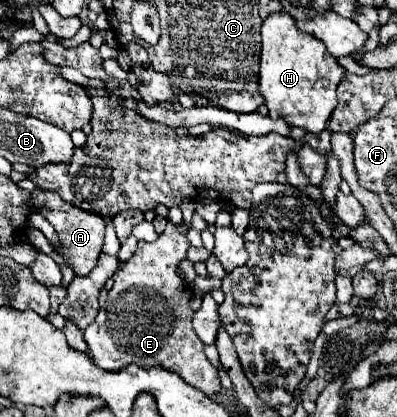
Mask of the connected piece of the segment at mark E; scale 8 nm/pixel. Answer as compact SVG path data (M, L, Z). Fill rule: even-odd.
M173 223L167 224L164 233L156 241L151 243L140 241L132 259L126 261L124 267L114 275L114 287L108 291L106 307L102 307L96 319L86 327L84 339L88 343L94 363L104 371L122 371L132 363L136 363L142 369L162 367L178 373L188 385L212 397L220 391L220 377L216 367L204 355L204 343L196 337L192 329L194 315L194 311L190 309L192 287L188 287L186 293L184 279L178 275L178 263L186 259L188 249L190 241L186 233L179 232ZM138 289L144 289L154 295L146 295L144 299L140 297ZM154 305L156 307L164 305L162 311L168 311L168 317L164 319L160 315L154 315L156 313ZM130 307L138 311L134 323L130 323L124 317L124 311ZM140 319L144 319L146 323L144 321L140 323Z

